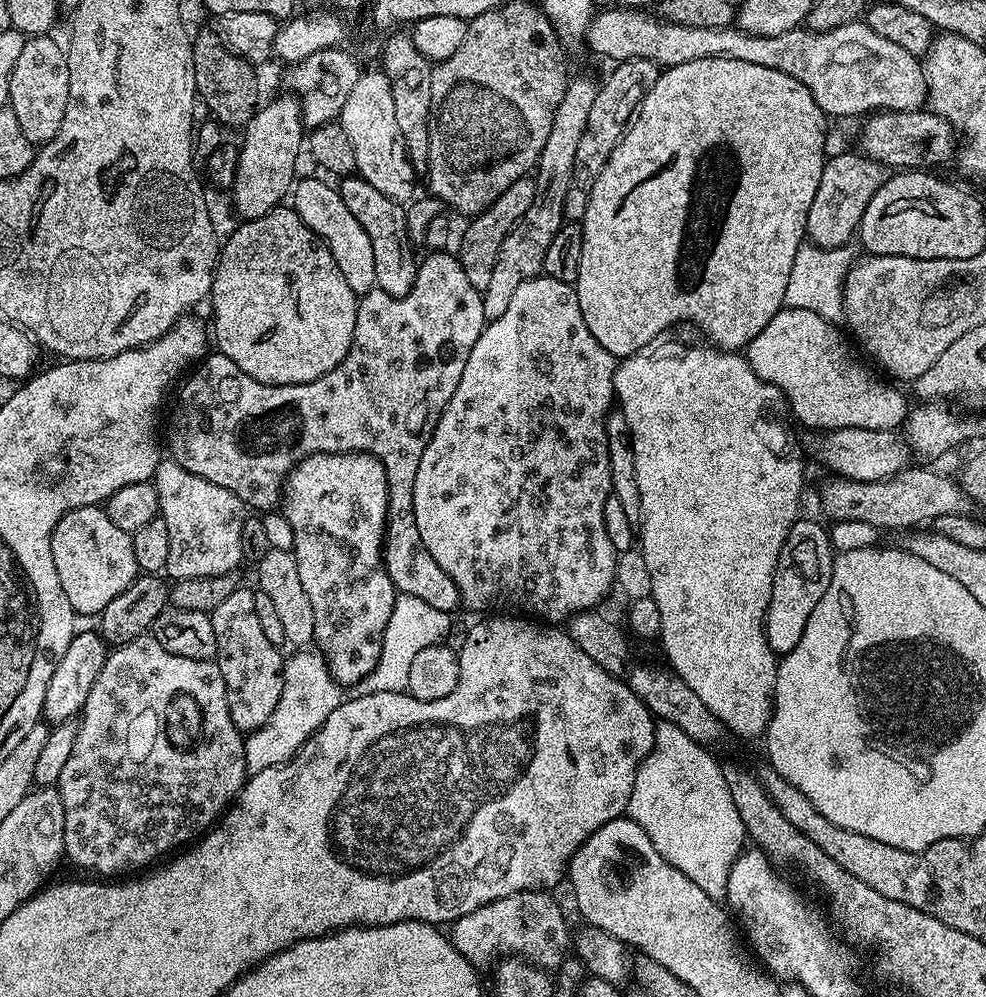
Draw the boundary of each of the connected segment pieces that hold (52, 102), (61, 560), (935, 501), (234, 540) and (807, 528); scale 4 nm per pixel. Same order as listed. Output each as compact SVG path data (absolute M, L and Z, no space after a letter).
M48 34L29 35L10 74L8 104L22 125L22 134L26 134L29 144L33 146L45 144L54 138L54 134L58 134L58 126L62 126L62 118L66 115L66 102L70 98L68 54L61 41L59 44L51 38Z
M100 506L67 512L58 526L54 526L50 550L54 554L54 570L58 570L58 582L62 582L62 590L66 590L66 598L77 617L99 617L138 575L132 533L118 530Z
M909 466L891 480L858 482L832 478L829 484L824 484L820 488L820 504L828 511L832 522L857 520L860 523L868 523L877 530L883 528L910 530L915 526L927 525L948 514L968 512L970 497L957 481L956 484L948 477L939 476L928 468Z
M171 458L161 459L154 483L160 503L159 519L166 522L170 533L170 554L164 572L173 581L221 576L236 572L242 564L242 522L246 506L230 490L214 482L206 482L198 474L190 474Z
M797 519L790 530L776 563L776 574L772 577L772 593L768 603L768 613L764 615L766 638L773 652L783 654L794 650L806 630L806 622L814 611L814 606L822 602L826 586L830 586L834 549L829 540L829 529L815 524L812 520Z

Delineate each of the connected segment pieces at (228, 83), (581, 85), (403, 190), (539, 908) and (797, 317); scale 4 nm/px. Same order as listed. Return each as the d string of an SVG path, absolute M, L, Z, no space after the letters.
M215 31L204 32L197 40L195 37L191 45L192 69L199 103L203 107L205 104L212 111L211 119L220 126L229 124L230 127L239 129L247 125L258 107L258 101L256 101L257 69L249 61L233 54Z
M573 75L569 79L566 94L562 102L558 102L558 110L550 126L550 138L546 138L546 146L542 146L542 154L534 169L534 202L520 223L512 229L506 242L502 242L502 250L498 250L498 262L494 262L490 283L482 293L485 321L502 318L502 310L510 306L510 294L514 294L522 282L532 280L544 271L546 249L550 247L554 234L558 234L558 230L566 223L564 207L566 194L574 178L574 158L578 158L578 142L582 142L582 134L586 134L586 122L590 119L590 106L594 106L597 87L597 81L592 81L588 76Z
M365 71L358 78L354 90L350 90L350 98L346 98L346 106L342 106L338 123L342 130L346 130L354 145L356 172L363 180L370 182L378 194L386 194L386 198L401 202L411 201L417 195L418 173L412 168L406 142L402 142L402 134L394 115L390 82L384 77L383 71Z
M548 890L515 892L506 898L491 900L486 906L452 921L452 945L474 966L516 957L545 970L559 969L565 963L564 955L570 952L570 932L568 936L564 912L552 895Z
M785 306L778 314L774 314L774 318L770 318L770 322L766 322L766 326L762 326L762 334L758 334L758 338L748 343L748 365L752 367L754 374L758 374L758 378L778 386L790 412L806 427L816 428L812 430L865 428L891 432L899 429L910 411L907 398L895 388L895 383L889 382L883 375L875 376L860 361L861 353L854 347L853 341L836 328L839 327L833 321L822 318L814 310L798 310Z

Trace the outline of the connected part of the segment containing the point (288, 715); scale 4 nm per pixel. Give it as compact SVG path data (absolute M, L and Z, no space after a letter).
M316 650L297 652L300 652L297 656L289 655L285 659L282 698L278 698L274 714L270 714L268 721L256 731L247 733L244 757L249 773L261 772L292 759L296 751L315 736L322 722L326 722L326 718L330 718L330 714L334 714L336 707L342 703L341 685L333 678L327 660Z

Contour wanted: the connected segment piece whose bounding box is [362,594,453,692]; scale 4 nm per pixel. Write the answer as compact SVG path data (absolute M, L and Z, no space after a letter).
M403 594L397 595L390 622L386 626L386 634L382 638L382 654L374 670L362 681L364 692L402 692L410 682L410 666L418 650L426 646L447 641L448 631L452 628L453 617L442 610L434 610L434 606L422 602L422 598L414 598Z

